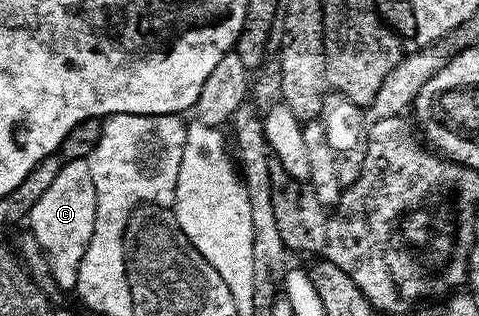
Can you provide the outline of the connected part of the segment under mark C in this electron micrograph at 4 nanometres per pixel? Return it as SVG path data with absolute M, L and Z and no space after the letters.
M69 160L54 178L50 190L34 202L34 210L26 218L27 227L37 238L47 253L57 289L75 289L78 282L78 266L86 246L90 246L90 234L94 234L96 217L96 191L94 178L90 178L90 166L87 160Z

